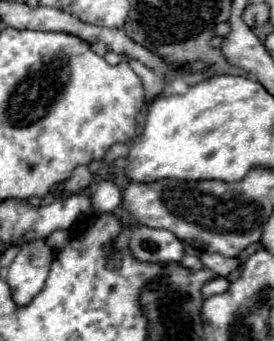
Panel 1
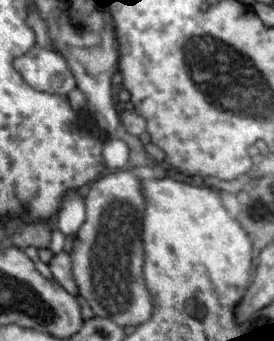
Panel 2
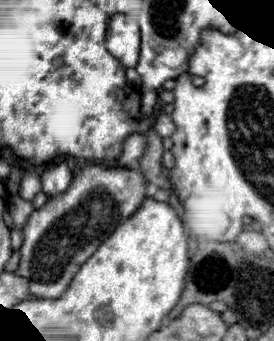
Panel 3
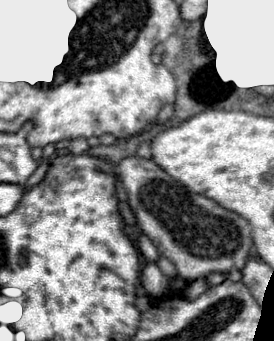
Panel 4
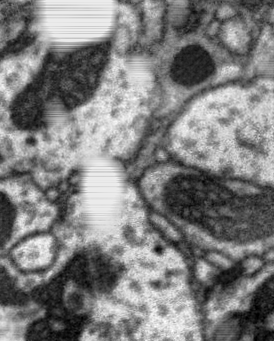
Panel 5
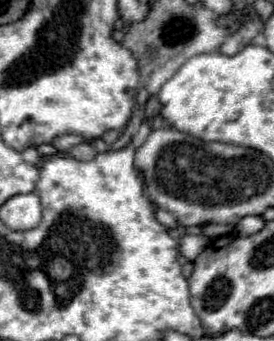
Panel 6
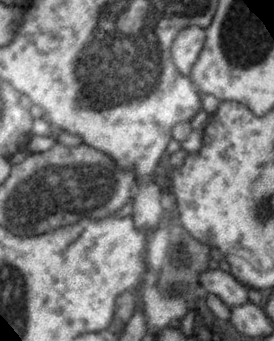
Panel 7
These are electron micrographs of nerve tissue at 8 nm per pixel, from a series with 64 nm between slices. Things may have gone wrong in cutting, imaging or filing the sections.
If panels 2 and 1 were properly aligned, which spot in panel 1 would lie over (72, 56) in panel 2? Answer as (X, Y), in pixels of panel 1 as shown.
(15, 242)

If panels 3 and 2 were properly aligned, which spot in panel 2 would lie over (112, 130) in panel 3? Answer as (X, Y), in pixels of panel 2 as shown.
(92, 153)

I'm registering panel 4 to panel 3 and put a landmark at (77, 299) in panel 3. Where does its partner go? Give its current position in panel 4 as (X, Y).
(250, 202)

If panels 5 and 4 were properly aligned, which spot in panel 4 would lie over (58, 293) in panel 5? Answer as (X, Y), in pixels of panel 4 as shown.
(7, 240)

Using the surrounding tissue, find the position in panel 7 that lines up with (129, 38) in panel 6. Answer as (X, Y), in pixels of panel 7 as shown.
(207, 259)

